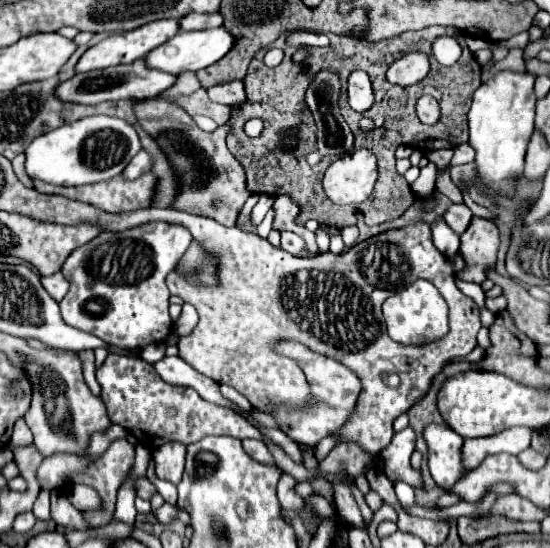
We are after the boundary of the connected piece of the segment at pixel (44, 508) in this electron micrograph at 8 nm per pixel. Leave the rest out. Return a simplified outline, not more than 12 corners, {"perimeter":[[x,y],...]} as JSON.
{"perimeter":[[40,491],[32,512],[39,520],[50,519],[50,493]]}

